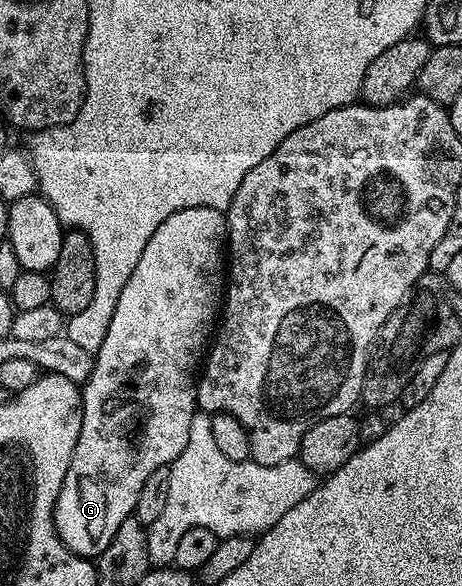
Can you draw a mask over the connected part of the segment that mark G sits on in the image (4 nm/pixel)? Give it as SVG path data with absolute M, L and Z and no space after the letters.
M191 207L183 211L175 211L175 215L159 223L159 231L155 231L147 247L143 247L143 255L135 271L131 271L131 279L127 279L127 287L121 289L119 303L115 303L115 315L111 315L111 323L107 327L107 339L103 339L103 343L98 346L93 358L93 370L81 389L83 423L79 431L79 439L75 443L73 458L67 467L67 475L63 479L63 487L59 487L57 506L53 508L53 522L57 528L57 534L61 542L69 548L70 553L96 559L107 547L107 543L111 543L115 531L119 531L119 523L123 523L123 519L134 516L139 491L143 491L143 483L147 483L147 475L151 475L151 471L172 465L174 459L183 451L183 447L187 447L191 419L194 413L198 412L195 378L206 356L207 346L214 336L215 322L218 320L219 310L223 305L223 294L227 284L227 253L223 248L226 237L227 217L222 210L211 207Z

